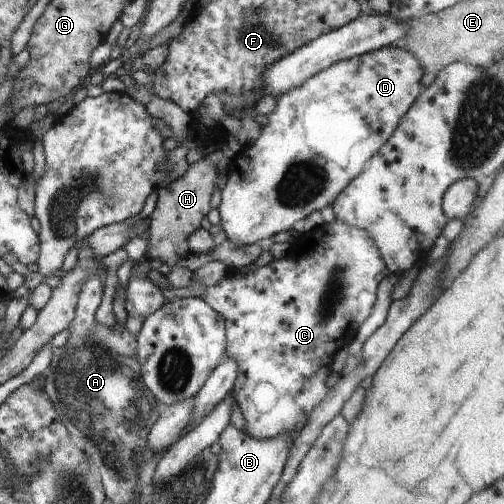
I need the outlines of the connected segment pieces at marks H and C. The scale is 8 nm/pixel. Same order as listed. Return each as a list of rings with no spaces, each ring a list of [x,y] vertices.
[[[204,156],[200,161],[189,165],[183,176],[159,190],[157,208],[150,217],[147,230],[150,238],[144,255],[146,259],[161,260],[174,267],[192,253],[188,245],[188,236],[201,227],[202,219],[211,211],[210,201],[217,188],[218,174],[215,158]]]
[[[335,219],[328,224],[322,224],[322,226],[309,233],[306,236],[309,236],[311,240],[308,240],[308,244],[304,244],[306,250],[292,250],[288,256],[280,259],[273,258],[269,264],[260,266],[256,270],[241,270],[241,268],[234,270],[233,276],[229,273],[218,285],[206,288],[206,292],[201,297],[201,300],[206,302],[213,310],[216,310],[226,322],[227,356],[236,359],[239,365],[238,377],[232,392],[234,392],[236,402],[240,407],[240,411],[242,411],[241,414],[246,419],[246,431],[244,432],[259,440],[272,439],[285,433],[295,438],[305,426],[310,412],[324,400],[328,393],[329,388],[326,383],[333,373],[331,370],[332,354],[338,348],[347,347],[354,341],[358,329],[370,316],[377,300],[378,284],[391,274],[381,260],[372,238],[358,224],[350,225]]]

